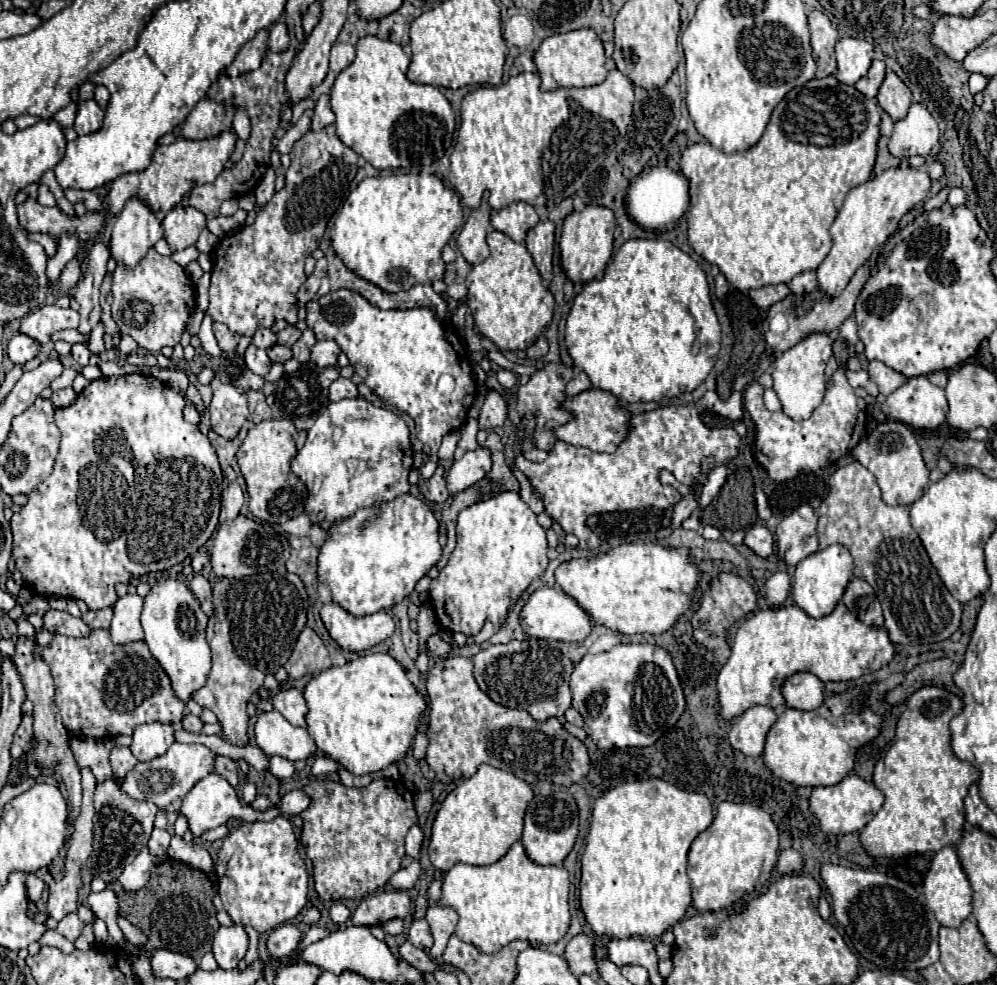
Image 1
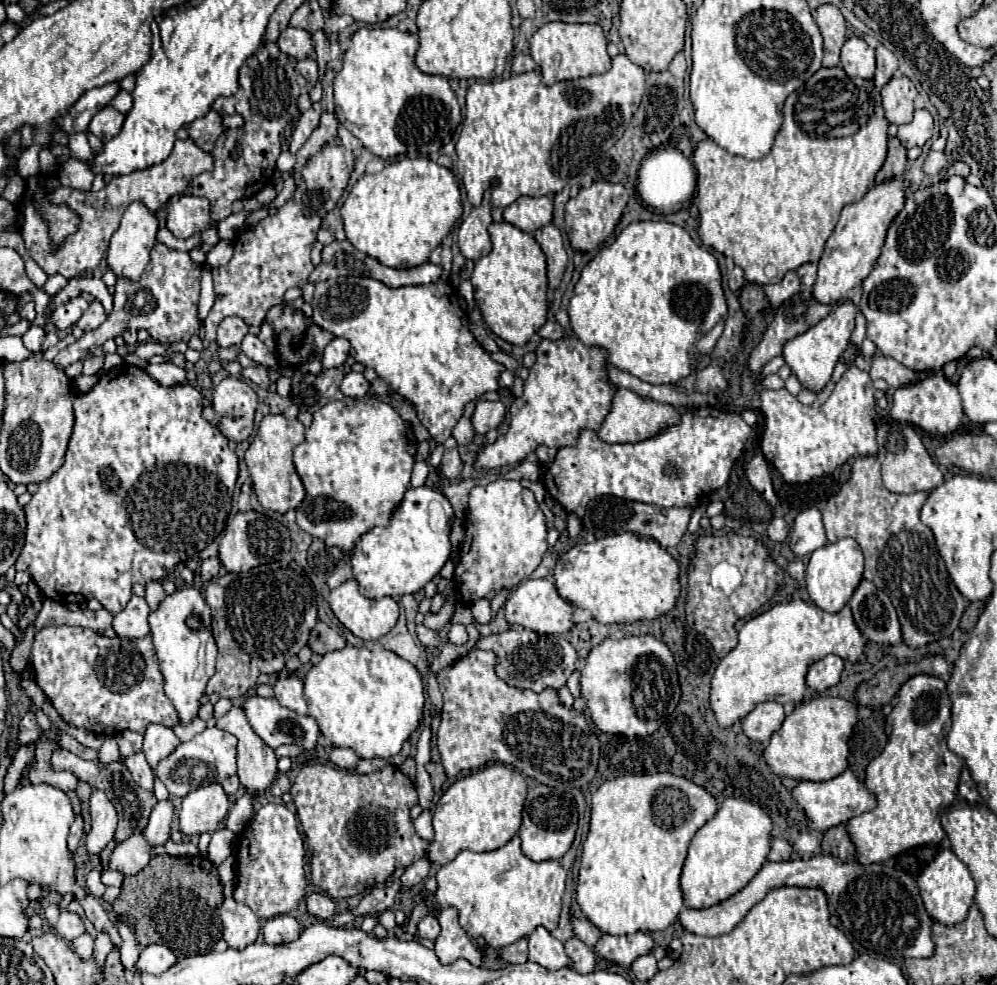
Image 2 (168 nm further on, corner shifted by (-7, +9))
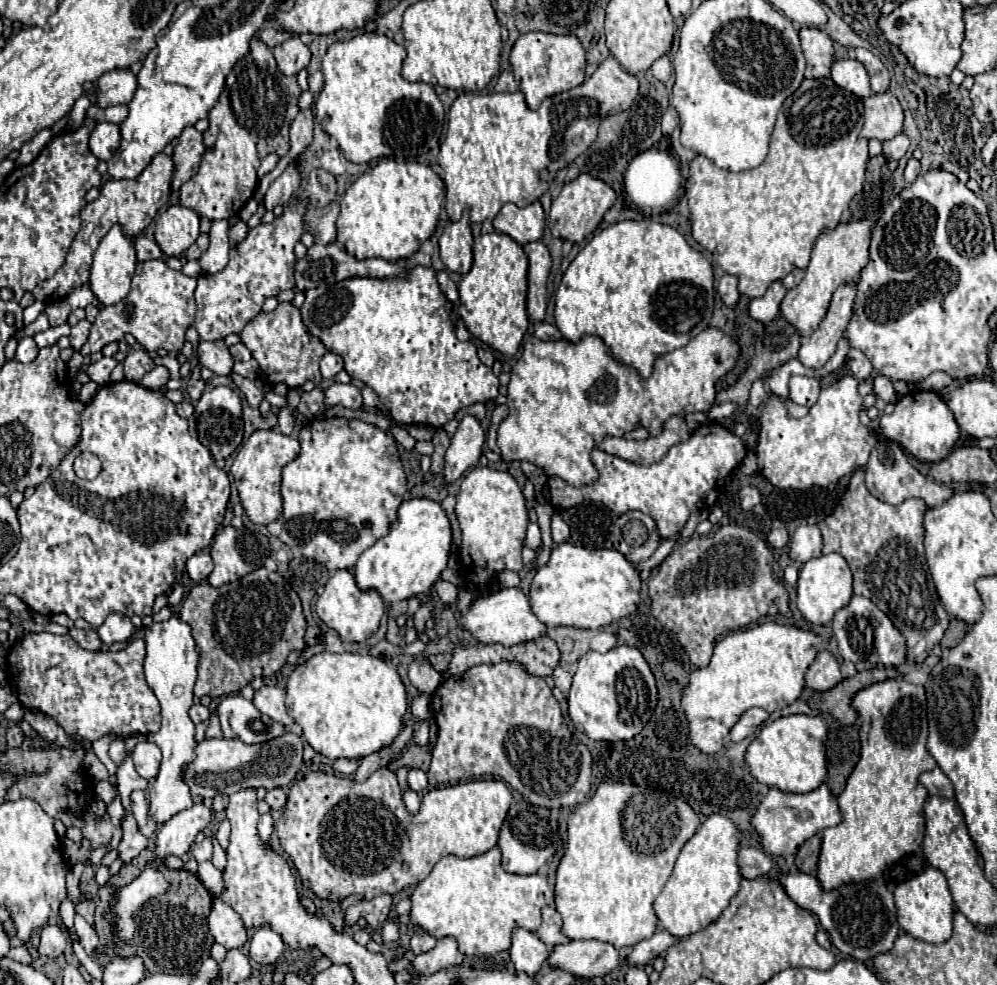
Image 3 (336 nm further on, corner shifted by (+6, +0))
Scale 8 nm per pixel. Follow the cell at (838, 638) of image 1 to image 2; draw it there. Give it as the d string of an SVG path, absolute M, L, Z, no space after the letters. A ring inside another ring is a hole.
M805 601L777 603L739 629L737 647L717 665L709 693L715 719L725 729L751 713L759 703L801 703L807 691L805 675L815 661L833 653L855 663L863 659L863 649L865 639L847 605L839 613L827 613Z

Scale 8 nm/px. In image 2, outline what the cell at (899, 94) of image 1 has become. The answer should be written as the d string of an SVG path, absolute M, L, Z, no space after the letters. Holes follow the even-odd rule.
M895 75L881 89L881 99L883 99L883 109L885 109L887 121L895 123L895 125L903 125L903 123L911 121L915 97L917 97L915 85L907 77Z

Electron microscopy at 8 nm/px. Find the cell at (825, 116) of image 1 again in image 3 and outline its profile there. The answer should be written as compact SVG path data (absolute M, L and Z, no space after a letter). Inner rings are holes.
M832 78L804 80L780 108L770 152L758 168L728 172L700 154L690 162L690 176L684 188L690 206L692 238L716 256L716 262L726 274L738 278L740 294L758 298L772 282L786 278L794 268L806 268L818 234L824 228L834 228L842 220L850 200L862 192L866 164L870 160L868 140L860 136L862 126L864 106L858 96L838 88Z

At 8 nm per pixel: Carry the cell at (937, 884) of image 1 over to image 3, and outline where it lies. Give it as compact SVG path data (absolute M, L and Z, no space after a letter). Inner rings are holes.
M928 866L922 874L898 884L894 890L896 906L898 906L898 922L902 922L902 930L912 934L918 940L940 944L952 936L952 916L954 916L954 900L946 882L946 876Z

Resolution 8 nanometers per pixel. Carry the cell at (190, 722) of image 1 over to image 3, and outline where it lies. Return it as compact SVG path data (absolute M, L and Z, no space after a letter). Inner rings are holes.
M194 704L190 708L190 718L192 718L194 724L200 724L200 722L208 720L208 716L210 716L210 710L206 706L202 706L202 704Z

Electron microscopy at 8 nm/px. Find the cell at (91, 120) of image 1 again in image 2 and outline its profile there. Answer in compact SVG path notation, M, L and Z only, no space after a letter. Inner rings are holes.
M111 105L101 109L89 123L89 131L97 135L101 141L109 141L111 137L115 137L115 133L119 133L121 127L123 127L123 115Z

